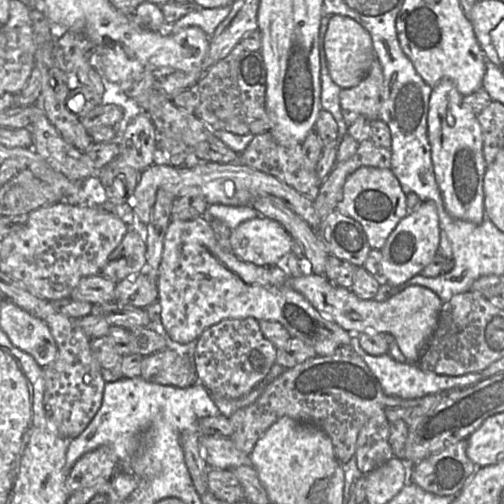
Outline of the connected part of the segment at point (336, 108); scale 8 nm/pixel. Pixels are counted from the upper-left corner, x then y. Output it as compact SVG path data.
M323 16L320 21L319 29L319 57L320 57L320 80L321 80L321 96L320 103L322 109L330 112L338 124L337 146L347 133L348 125L346 124L340 106L339 94L342 88L333 82L328 71L326 54L324 49L324 38L327 31L330 18Z

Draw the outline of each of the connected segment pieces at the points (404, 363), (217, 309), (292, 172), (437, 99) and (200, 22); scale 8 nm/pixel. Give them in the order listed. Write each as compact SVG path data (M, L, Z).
M395 337L394 342L389 345L388 353L380 356L372 356L364 351L360 351L360 355L379 380L384 392L387 395L397 396L403 399L415 399L447 390L462 389L472 386L483 379L481 372L472 372L461 376L447 376L422 370L416 363L409 363L401 352Z
M208 217L191 220L171 220L164 237L163 253L158 270L158 328L171 343L186 344L197 340L200 334L223 319L246 317L275 321L282 324L292 338L298 338L311 346L317 356L328 356L343 346L352 345L354 335L336 322L321 314L301 293L295 291L288 281L290 276L281 265L259 266L225 251L218 243Z
M269 131L254 136L246 149L239 154L239 162L278 178L311 201L316 199L320 191L322 182L317 176L316 166L304 157L302 143L282 146Z
M450 79L441 80L429 100L427 133L436 182L447 212L455 219L481 224L485 218L484 175L486 162L483 137L475 114L462 101L462 95Z
M232 4L221 6L217 8L202 8L200 10L193 11L187 15L184 15L178 21L172 25L168 25L165 31L177 33L182 29L190 26L198 26L211 37L216 28L224 21L224 19L231 12Z

